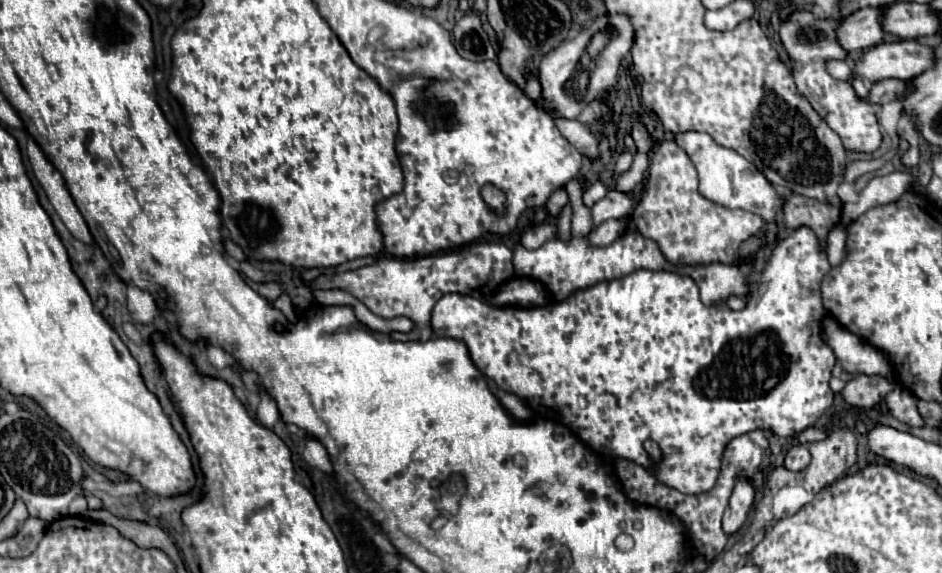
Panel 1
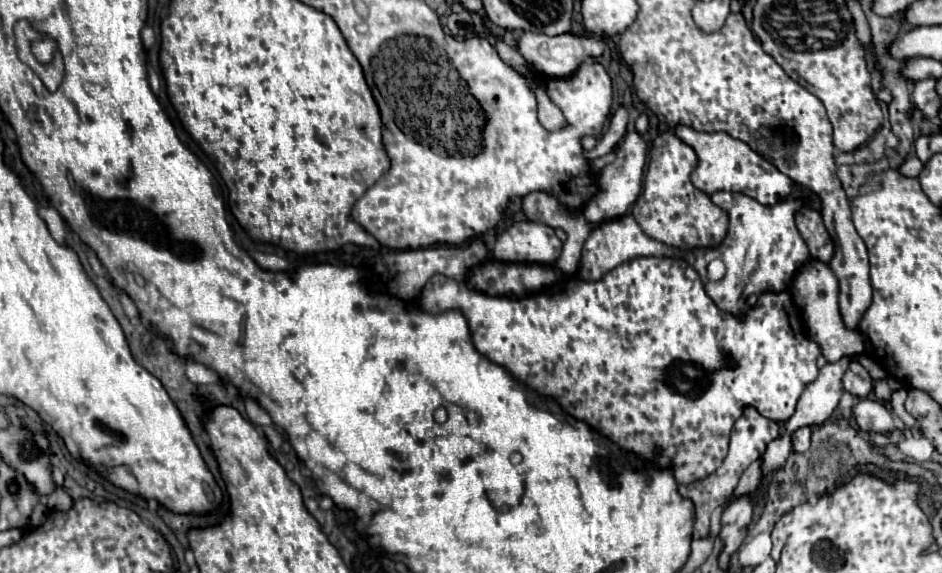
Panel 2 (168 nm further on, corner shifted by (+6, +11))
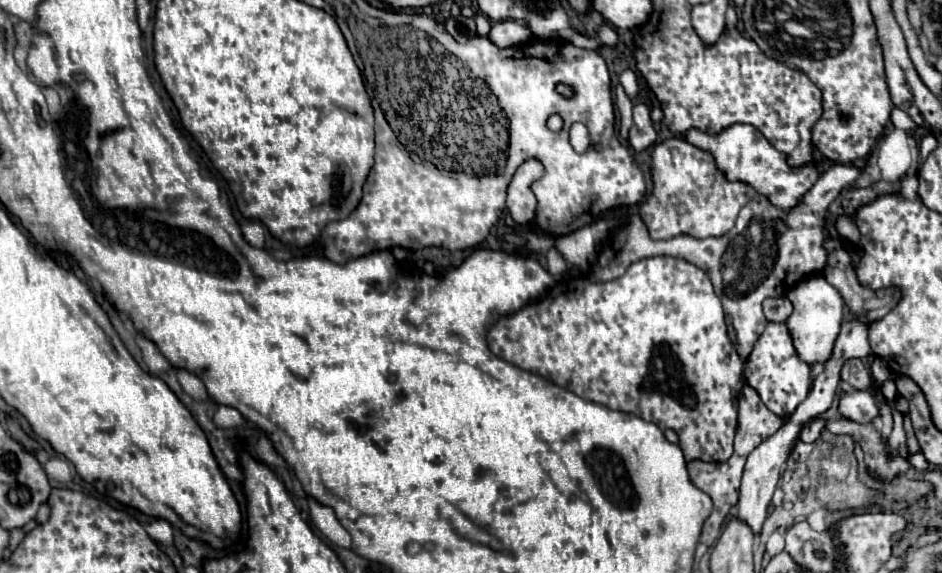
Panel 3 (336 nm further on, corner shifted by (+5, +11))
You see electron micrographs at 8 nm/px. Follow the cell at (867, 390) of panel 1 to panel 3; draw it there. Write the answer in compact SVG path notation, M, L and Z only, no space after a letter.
M861 359L845 361L845 365L841 369L841 379L845 383L849 383L853 389L869 389L869 385L871 385L871 373Z

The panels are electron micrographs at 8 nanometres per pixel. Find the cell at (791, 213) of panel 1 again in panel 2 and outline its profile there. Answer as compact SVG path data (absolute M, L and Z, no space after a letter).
M802 207L796 213L796 227L798 227L800 235L804 237L812 259L828 263L832 259L834 245L832 245L832 239L824 227L822 215L812 207Z

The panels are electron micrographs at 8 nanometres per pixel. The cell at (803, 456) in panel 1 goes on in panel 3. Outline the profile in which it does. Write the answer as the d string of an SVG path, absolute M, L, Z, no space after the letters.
M817 417L817 419L809 421L809 423L801 429L799 439L801 439L801 441L805 441L805 443L813 443L813 441L817 441L817 439L819 439L819 435L821 435L823 427L825 427L825 419Z

